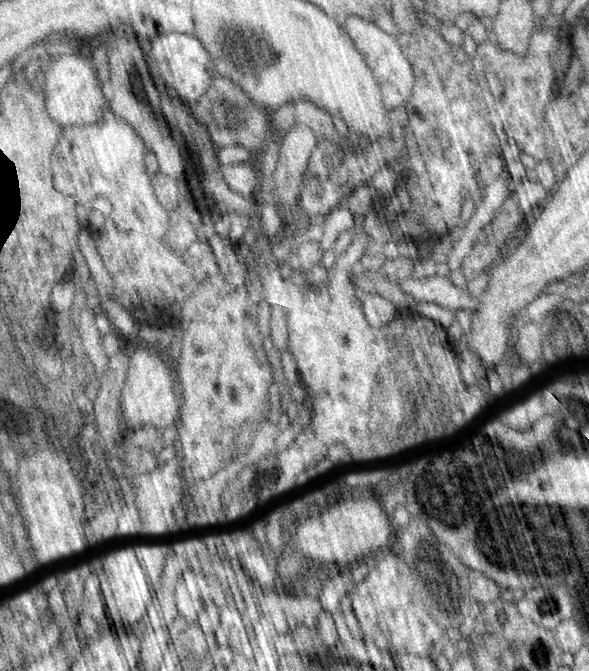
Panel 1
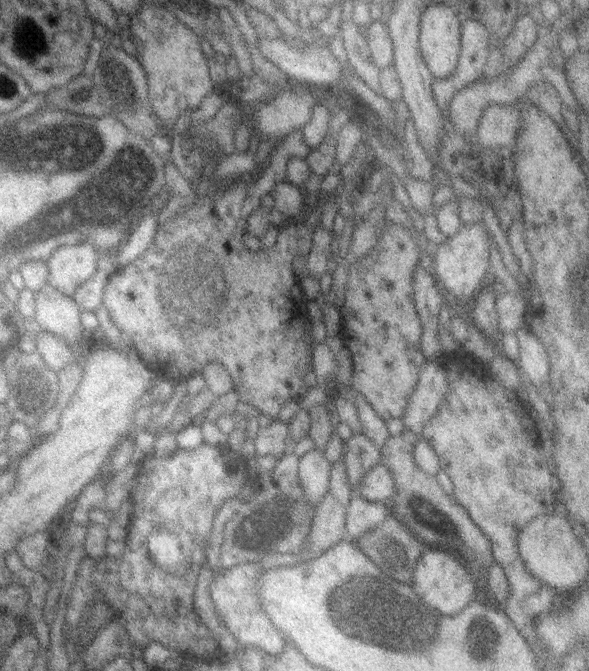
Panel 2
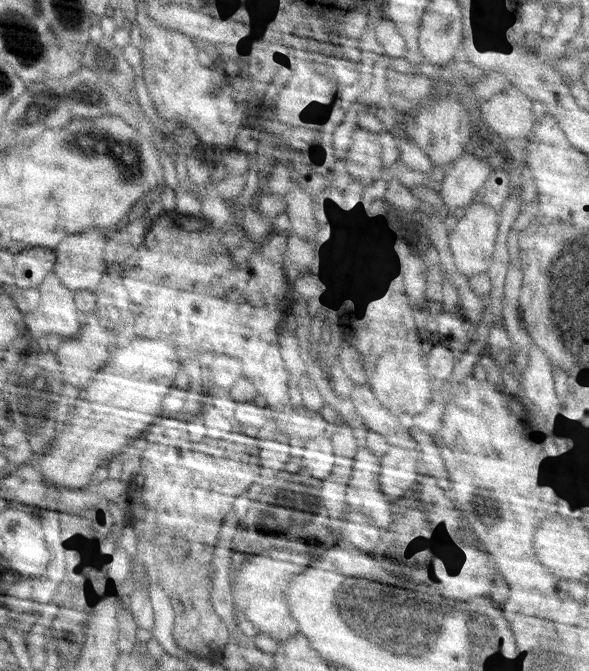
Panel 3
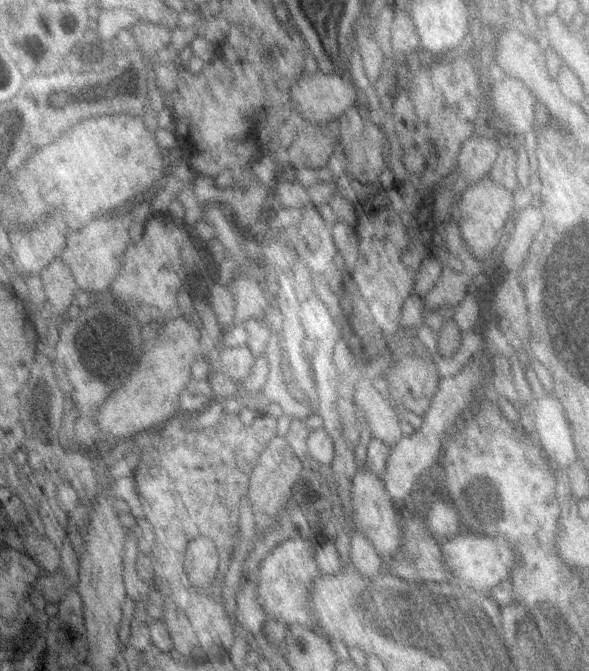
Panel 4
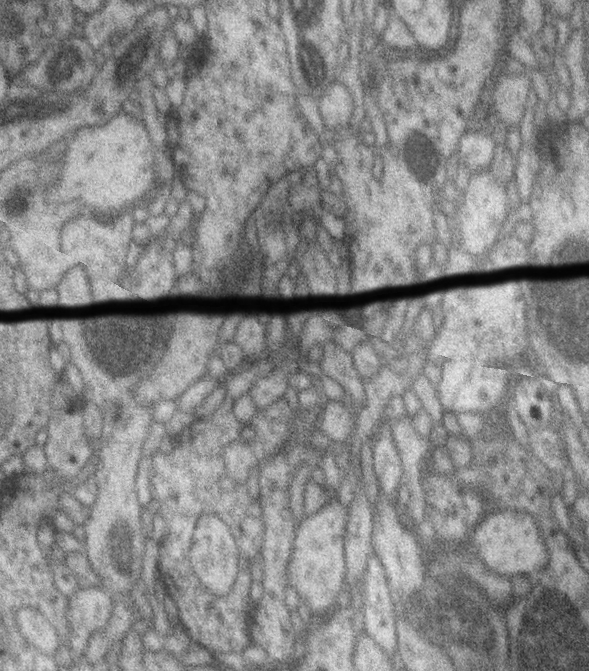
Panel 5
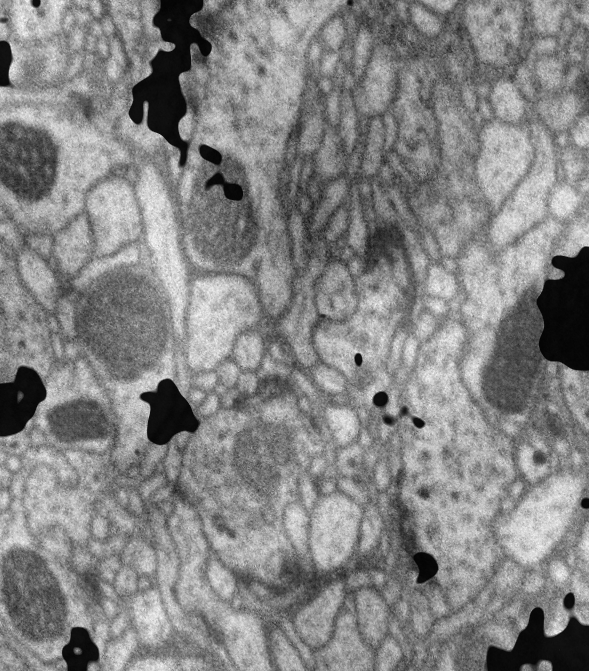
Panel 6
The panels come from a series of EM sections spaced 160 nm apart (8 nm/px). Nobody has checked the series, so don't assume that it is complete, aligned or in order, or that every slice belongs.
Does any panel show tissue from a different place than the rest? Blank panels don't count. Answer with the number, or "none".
none

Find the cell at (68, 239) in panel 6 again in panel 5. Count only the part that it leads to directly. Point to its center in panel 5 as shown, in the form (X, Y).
(73, 297)

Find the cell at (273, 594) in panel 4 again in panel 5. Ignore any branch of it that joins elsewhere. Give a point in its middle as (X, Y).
(316, 571)

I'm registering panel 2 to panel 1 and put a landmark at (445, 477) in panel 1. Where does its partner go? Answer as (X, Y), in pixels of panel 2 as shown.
(130, 197)

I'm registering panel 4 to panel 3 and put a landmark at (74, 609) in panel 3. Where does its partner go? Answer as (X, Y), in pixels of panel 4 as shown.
(74, 609)

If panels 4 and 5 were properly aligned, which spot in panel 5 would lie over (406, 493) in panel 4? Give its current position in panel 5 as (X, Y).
(416, 482)

